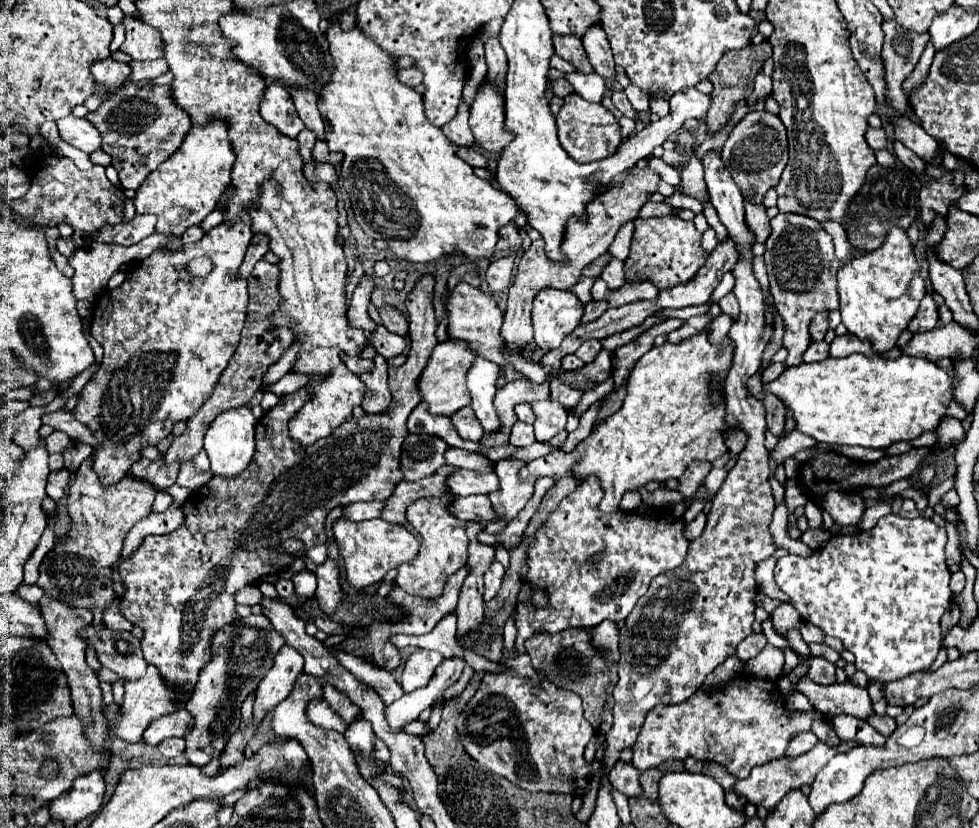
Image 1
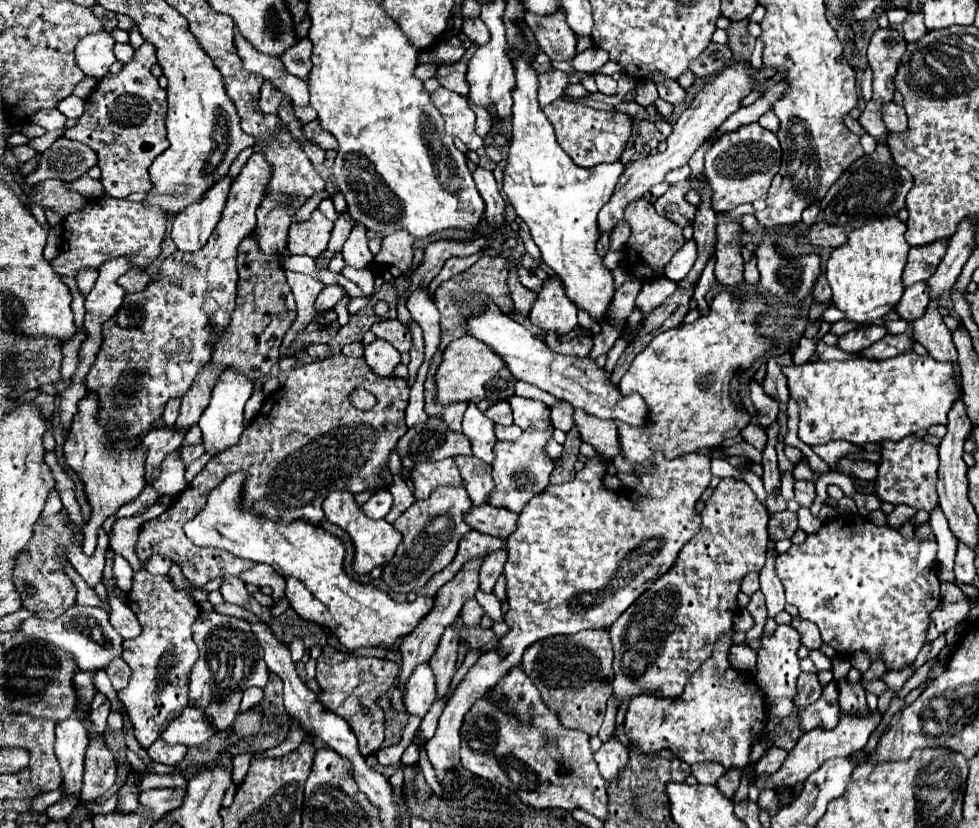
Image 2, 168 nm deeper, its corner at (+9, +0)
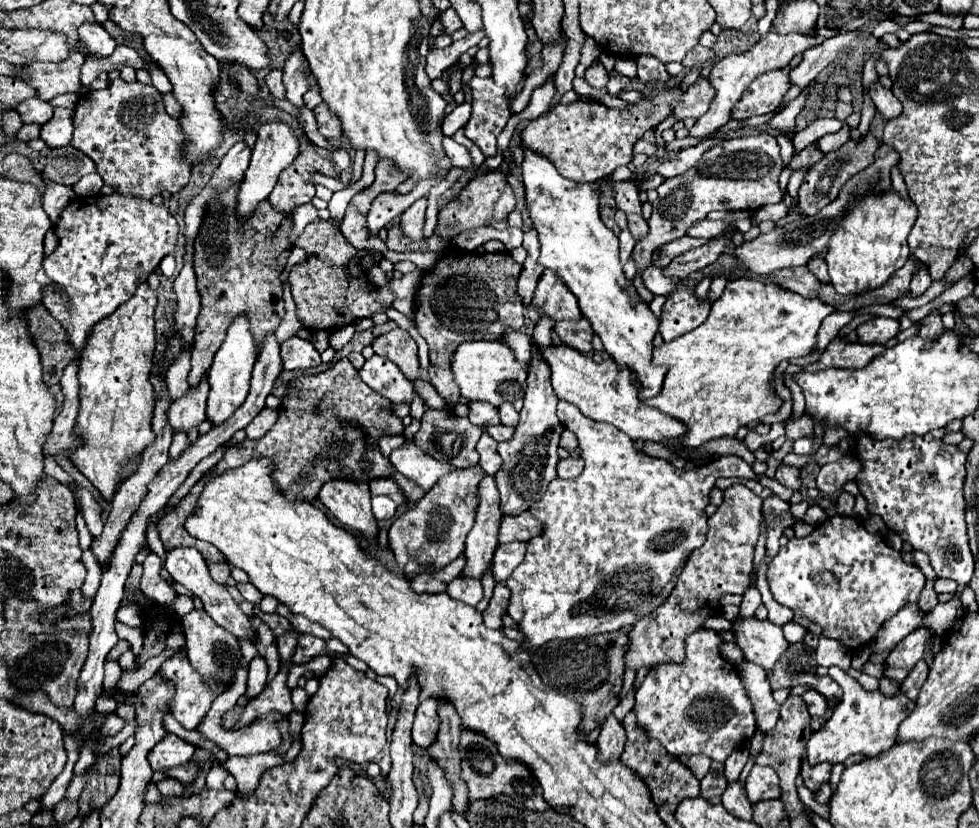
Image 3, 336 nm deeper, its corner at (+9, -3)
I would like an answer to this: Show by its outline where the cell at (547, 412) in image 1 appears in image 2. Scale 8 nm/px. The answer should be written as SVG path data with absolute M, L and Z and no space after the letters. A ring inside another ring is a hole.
M514 395L508 403L510 403L510 407L512 407L514 423L516 423L520 429L528 429L528 427L546 429L546 425L550 423L550 409L548 409L542 401L524 399L524 397Z

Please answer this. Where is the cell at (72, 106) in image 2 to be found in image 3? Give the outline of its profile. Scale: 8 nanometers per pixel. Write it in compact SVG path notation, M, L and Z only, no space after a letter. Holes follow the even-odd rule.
M54 108L54 116L42 126L40 138L48 144L48 148L56 146L70 146L72 140L72 108Z

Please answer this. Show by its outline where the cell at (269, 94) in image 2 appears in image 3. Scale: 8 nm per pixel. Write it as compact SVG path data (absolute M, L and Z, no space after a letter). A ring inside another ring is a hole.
M270 70L270 74L266 76L266 86L272 92L272 96L276 98L284 98L284 86L282 86L282 70Z

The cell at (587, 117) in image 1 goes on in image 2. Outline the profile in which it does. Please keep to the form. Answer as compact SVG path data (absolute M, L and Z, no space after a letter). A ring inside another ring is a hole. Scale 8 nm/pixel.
M556 99L542 111L554 127L558 145L580 167L594 167L598 163L618 161L632 135L632 119L618 111L600 111L600 109L592 109L582 103L564 101L564 99Z

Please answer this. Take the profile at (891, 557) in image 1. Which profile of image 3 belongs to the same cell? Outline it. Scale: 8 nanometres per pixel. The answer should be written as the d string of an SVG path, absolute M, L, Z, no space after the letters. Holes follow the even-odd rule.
M836 514L824 524L816 526L806 538L790 538L786 546L780 548L778 556L768 566L768 584L774 600L790 608L796 616L804 616L822 628L822 636L842 642L850 650L866 646L868 640L880 630L880 626L890 620L906 604L918 604L920 592L926 586L922 570L914 564L906 564L902 554L888 546L882 536L864 530L864 524L852 516Z

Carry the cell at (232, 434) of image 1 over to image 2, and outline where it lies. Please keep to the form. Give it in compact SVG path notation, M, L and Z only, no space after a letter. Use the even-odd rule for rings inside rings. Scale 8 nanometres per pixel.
M224 369L212 389L212 399L206 407L206 411L202 413L198 425L202 429L202 439L204 439L204 447L210 455L222 453L222 449L228 449L230 445L236 445L242 431L244 431L244 405L250 399L254 391L254 381L248 379L244 373L236 371L236 369Z

